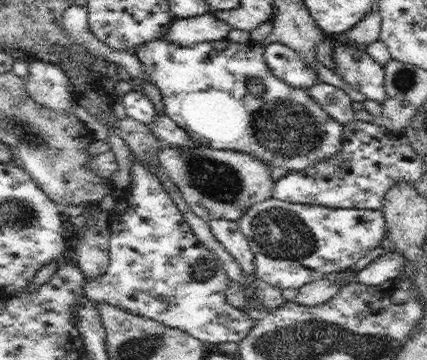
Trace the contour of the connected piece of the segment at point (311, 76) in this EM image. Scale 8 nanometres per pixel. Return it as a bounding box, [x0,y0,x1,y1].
[264,41,320,89]

